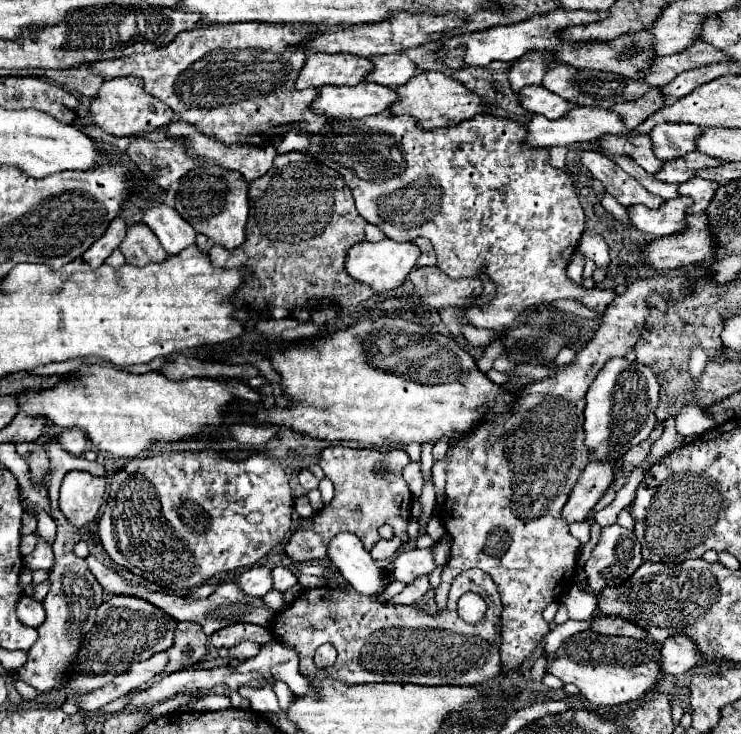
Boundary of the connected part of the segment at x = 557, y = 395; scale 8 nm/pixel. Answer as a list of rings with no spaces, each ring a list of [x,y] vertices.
[[[689,265],[689,267],[679,267],[679,269],[673,269],[673,271],[669,271],[669,273],[657,273],[657,275],[653,275],[653,277],[647,277],[647,279],[637,279],[635,283],[631,283],[629,285],[629,289],[627,289],[627,293],[623,293],[623,295],[619,295],[609,307],[607,307],[607,311],[605,311],[605,315],[603,315],[603,323],[601,323],[601,327],[599,327],[599,331],[595,333],[595,337],[593,337],[593,341],[589,341],[587,343],[587,347],[585,349],[581,349],[579,353],[577,353],[577,361],[575,363],[571,363],[571,365],[567,365],[567,367],[561,367],[559,371],[557,371],[557,375],[555,377],[551,377],[551,379],[543,379],[543,381],[535,381],[535,383],[529,383],[527,387],[525,387],[525,391],[521,391],[519,395],[517,395],[517,403],[513,405],[513,409],[509,411],[509,413],[505,413],[505,415],[491,415],[489,417],[489,421],[485,421],[485,423],[481,423],[471,435],[467,435],[467,437],[463,437],[463,439],[459,439],[453,447],[449,447],[449,451],[447,451],[447,459],[449,459],[449,465],[445,467],[445,471],[447,471],[447,495],[445,495],[445,505],[443,505],[443,515],[441,515],[441,521],[443,521],[443,527],[449,531],[449,537],[451,537],[451,557],[449,557],[449,561],[445,563],[445,567],[443,567],[443,575],[441,575],[441,585],[435,589],[435,603],[437,603],[437,609],[439,611],[443,611],[445,609],[445,605],[447,605],[447,595],[449,595],[449,587],[451,587],[451,581],[461,573],[461,571],[465,571],[465,569],[471,569],[471,567],[479,567],[479,569],[483,569],[493,581],[495,581],[495,585],[497,585],[497,591],[499,591],[499,595],[501,595],[501,603],[503,603],[503,611],[501,611],[501,647],[499,647],[499,655],[501,655],[501,673],[507,673],[507,671],[511,671],[511,669],[515,669],[515,667],[519,667],[533,651],[535,651],[535,647],[537,647],[537,643],[541,641],[541,637],[543,635],[547,635],[549,633],[549,623],[541,617],[541,613],[543,613],[543,609],[549,605],[549,603],[553,603],[553,601],[559,601],[559,599],[563,599],[563,595],[569,591],[569,587],[571,587],[571,583],[573,583],[573,573],[575,573],[575,567],[577,567],[577,555],[579,555],[579,547],[581,547],[581,543],[569,533],[569,527],[565,525],[565,521],[561,519],[561,507],[565,505],[565,501],[567,501],[567,497],[569,497],[569,491],[573,489],[573,485],[577,483],[577,477],[581,475],[581,471],[585,469],[585,465],[589,463],[589,449],[583,445],[583,439],[585,439],[585,435],[583,435],[583,409],[585,409],[585,393],[587,393],[587,389],[589,389],[589,385],[593,383],[593,379],[599,375],[599,371],[601,371],[601,367],[609,361],[609,359],[613,359],[613,357],[625,357],[633,347],[635,347],[635,343],[639,341],[639,337],[641,337],[641,333],[645,331],[645,323],[647,323],[647,315],[649,315],[649,309],[651,309],[651,305],[649,305],[649,301],[647,301],[647,297],[651,295],[651,293],[657,293],[657,295],[661,295],[665,301],[669,301],[669,299],[683,299],[683,297],[687,297],[687,295],[691,295],[691,291],[693,291],[693,281],[691,281],[691,271],[693,269],[697,269],[699,265]]]

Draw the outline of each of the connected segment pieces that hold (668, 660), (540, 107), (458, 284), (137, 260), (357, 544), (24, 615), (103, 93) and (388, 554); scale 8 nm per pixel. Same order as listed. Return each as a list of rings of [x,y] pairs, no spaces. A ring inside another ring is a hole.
[[[673,635],[673,639],[665,639],[661,655],[661,669],[669,675],[691,671],[701,661],[701,655],[697,655],[697,647],[693,647],[693,641],[685,639],[685,635]]]
[[[541,85],[525,87],[519,95],[519,101],[525,111],[543,115],[547,119],[561,119],[569,111],[569,103],[565,99],[553,95],[551,91],[545,91]]]
[[[437,267],[413,269],[409,279],[415,285],[415,291],[425,307],[467,307],[483,293],[479,277],[469,279],[449,279]]]
[[[137,223],[127,229],[125,241],[119,245],[121,253],[125,255],[127,263],[131,265],[149,265],[149,263],[161,263],[167,253],[161,247],[155,233],[145,223]]]
[[[339,533],[329,543],[329,561],[349,581],[349,585],[363,595],[377,595],[385,589],[381,567],[363,549],[361,539],[351,533]]]
[[[21,597],[19,605],[17,605],[17,615],[21,619],[21,623],[29,625],[29,627],[39,627],[45,621],[45,609],[39,601],[31,599],[31,597]]]
[[[121,77],[121,79],[109,79],[103,83],[103,87],[99,89],[99,95],[91,103],[91,119],[103,131],[115,137],[129,137],[129,135],[153,133],[157,127],[173,119],[173,111],[165,103],[157,101],[153,95],[145,93],[141,79]]]
[[[393,537],[393,539],[389,539],[389,541],[379,541],[373,549],[371,549],[371,555],[375,557],[375,559],[391,559],[399,549],[403,547],[403,539],[397,539],[397,537]]]

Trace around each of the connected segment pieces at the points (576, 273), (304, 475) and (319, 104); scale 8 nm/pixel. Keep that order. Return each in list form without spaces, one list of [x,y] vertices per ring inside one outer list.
[[[573,255],[571,263],[569,263],[569,269],[567,269],[569,277],[571,277],[575,283],[579,283],[579,285],[581,285],[581,279],[583,279],[583,263],[585,263],[583,255]]]
[[[303,469],[303,471],[299,473],[299,483],[301,483],[301,487],[303,487],[305,491],[311,491],[311,489],[317,489],[319,479],[317,479],[309,469]]]
[[[363,81],[355,87],[321,87],[319,97],[311,105],[315,113],[329,117],[367,117],[387,111],[399,95],[391,87]]]

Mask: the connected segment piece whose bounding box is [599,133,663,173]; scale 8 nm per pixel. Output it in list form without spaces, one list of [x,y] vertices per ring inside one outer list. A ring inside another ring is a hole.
[[[605,135],[601,137],[601,149],[607,155],[627,155],[637,161],[647,173],[657,173],[663,161],[653,155],[653,141],[649,135]]]

